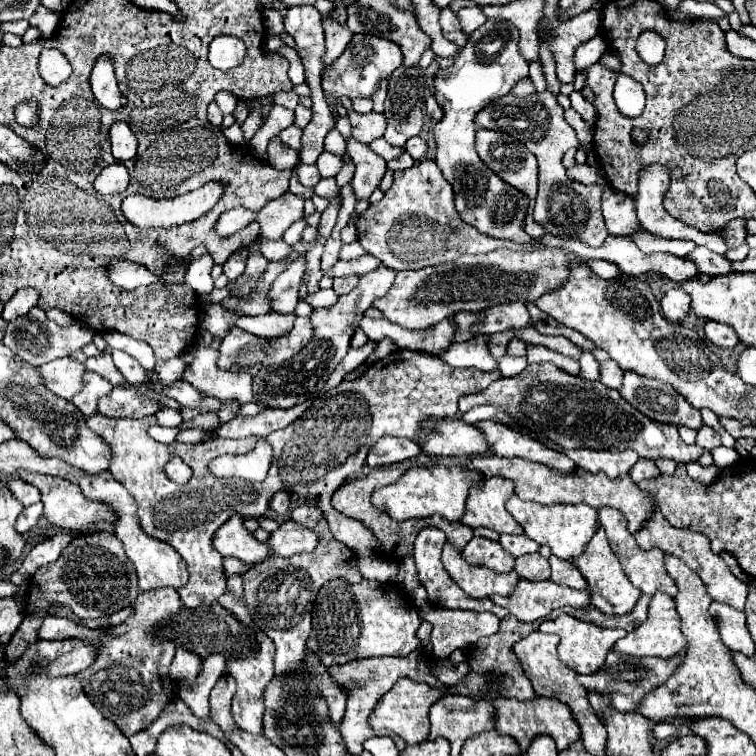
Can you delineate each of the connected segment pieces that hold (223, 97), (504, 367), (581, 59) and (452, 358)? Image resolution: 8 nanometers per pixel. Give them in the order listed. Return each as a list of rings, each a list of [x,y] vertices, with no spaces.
[[[221,91],[219,95],[215,95],[215,101],[219,103],[219,107],[221,107],[221,113],[223,113],[223,115],[231,113],[231,111],[235,109],[235,105],[237,105],[237,97],[235,97],[235,95],[231,95],[231,93],[227,93],[227,91]]]
[[[503,355],[501,359],[497,359],[499,371],[501,375],[517,375],[527,367],[527,359],[525,357],[511,357],[511,355]]]
[[[599,35],[585,41],[585,43],[581,43],[575,51],[575,65],[577,67],[589,67],[589,65],[597,63],[599,57],[605,53],[605,49],[607,49],[607,43]]]
[[[477,335],[465,343],[451,343],[447,351],[439,355],[453,367],[461,369],[479,369],[489,371],[491,369],[491,353],[489,353],[489,339],[483,335]]]

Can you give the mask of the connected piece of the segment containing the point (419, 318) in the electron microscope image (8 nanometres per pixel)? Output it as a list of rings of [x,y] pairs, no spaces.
[[[495,249],[485,255],[463,255],[457,261],[425,267],[419,271],[399,271],[391,291],[373,301],[385,319],[405,329],[427,329],[459,311],[483,311],[511,301],[537,301],[539,295],[559,289],[569,277],[569,261],[561,249],[511,251]]]

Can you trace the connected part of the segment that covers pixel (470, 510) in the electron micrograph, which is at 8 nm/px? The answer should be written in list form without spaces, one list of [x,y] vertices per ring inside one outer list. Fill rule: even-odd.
[[[485,477],[481,485],[471,485],[461,523],[475,527],[489,527],[497,533],[523,533],[515,519],[505,511],[505,501],[513,495],[513,483],[503,477]]]

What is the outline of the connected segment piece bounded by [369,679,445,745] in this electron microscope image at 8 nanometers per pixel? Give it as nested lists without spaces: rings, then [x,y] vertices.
[[[399,679],[399,683],[395,683],[375,705],[371,717],[369,717],[369,727],[373,731],[381,731],[381,729],[389,729],[393,733],[397,733],[407,745],[417,745],[423,743],[427,739],[429,733],[429,707],[431,703],[435,703],[435,699],[441,699],[445,693],[435,691],[433,687],[427,687],[423,683],[415,683],[411,679]]]

